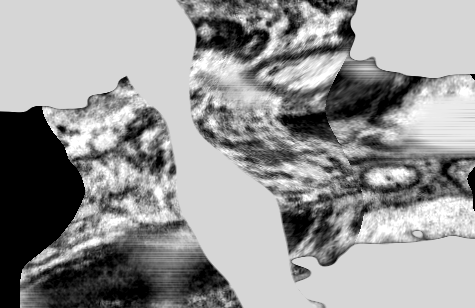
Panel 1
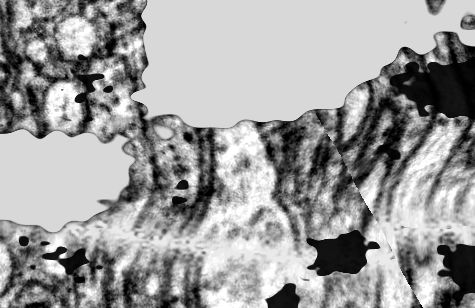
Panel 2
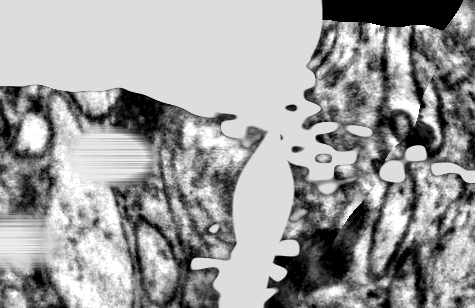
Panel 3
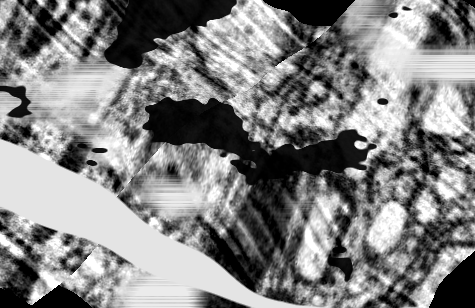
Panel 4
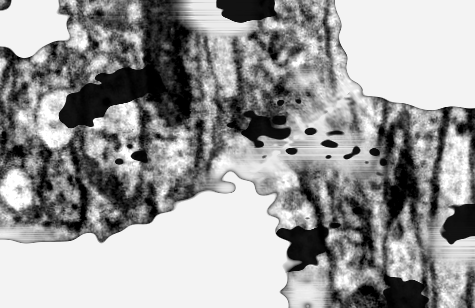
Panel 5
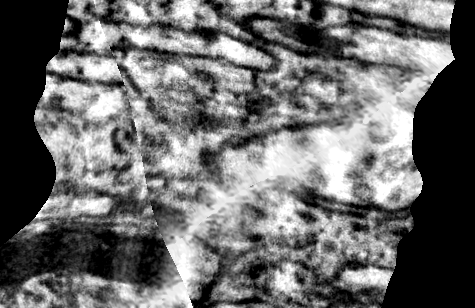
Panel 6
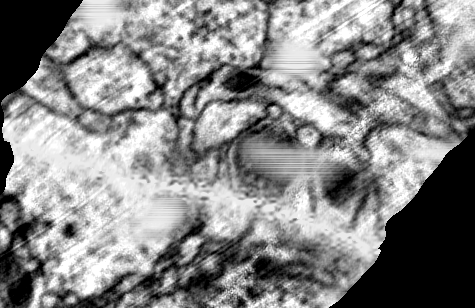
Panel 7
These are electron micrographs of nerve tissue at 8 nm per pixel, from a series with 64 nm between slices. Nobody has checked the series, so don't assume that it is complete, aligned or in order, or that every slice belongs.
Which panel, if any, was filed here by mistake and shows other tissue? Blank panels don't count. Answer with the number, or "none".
7

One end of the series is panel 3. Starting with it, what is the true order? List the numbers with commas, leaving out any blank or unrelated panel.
3, 1, 4, 6, 5, 2

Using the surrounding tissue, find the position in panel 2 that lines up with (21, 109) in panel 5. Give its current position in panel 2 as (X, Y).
(26, 103)

